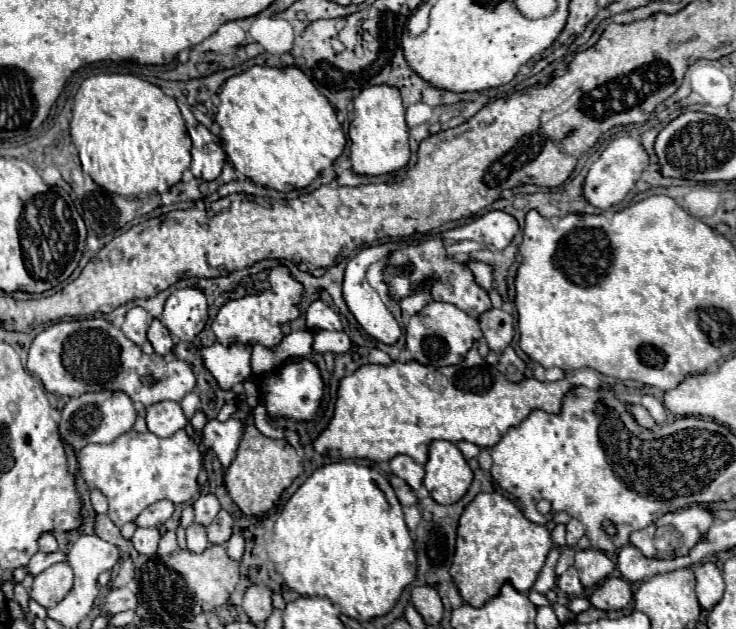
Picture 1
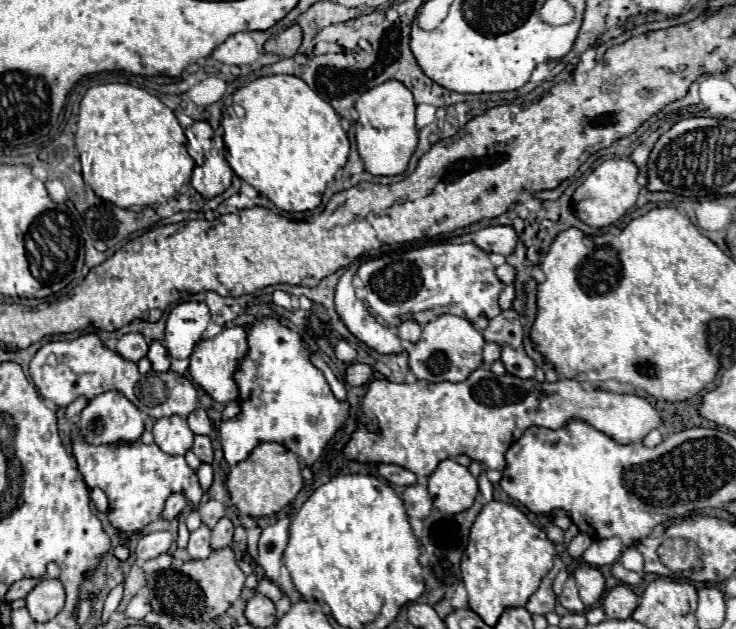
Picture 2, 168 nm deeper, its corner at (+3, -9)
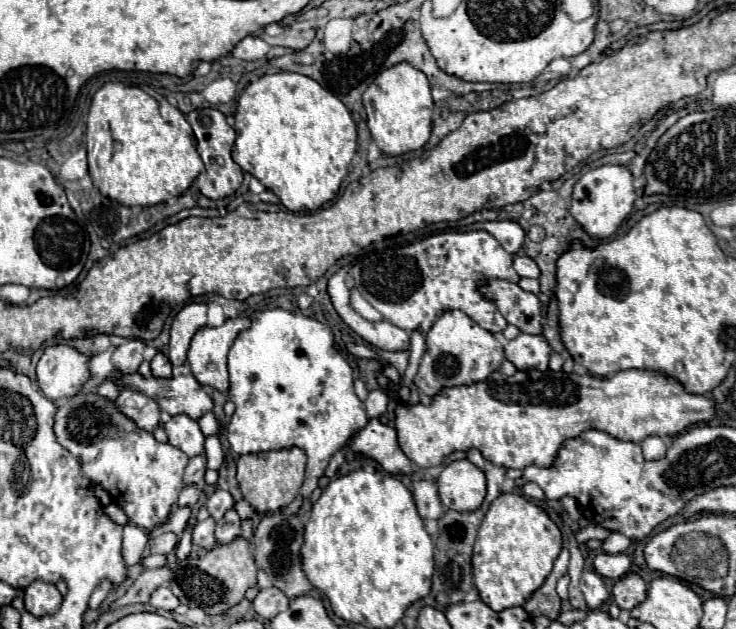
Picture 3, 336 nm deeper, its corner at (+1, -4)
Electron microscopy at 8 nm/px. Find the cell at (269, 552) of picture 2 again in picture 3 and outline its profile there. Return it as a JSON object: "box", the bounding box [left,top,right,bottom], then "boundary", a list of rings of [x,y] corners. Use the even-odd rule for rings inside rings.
{"box":[227,309,367,515],"boundary":[[[269,309],[269,311],[255,311],[251,315],[251,327],[241,331],[229,351],[229,375],[231,375],[231,385],[227,389],[227,395],[235,395],[235,413],[231,417],[231,423],[227,427],[227,439],[233,447],[235,453],[239,455],[245,455],[245,453],[261,453],[261,451],[273,451],[273,449],[285,449],[285,447],[299,447],[307,453],[307,477],[305,477],[305,483],[301,487],[301,495],[303,495],[303,507],[299,511],[299,515],[303,515],[311,503],[309,503],[309,495],[311,491],[317,487],[317,481],[319,477],[323,475],[329,459],[347,443],[347,439],[363,429],[367,425],[367,413],[365,413],[365,403],[359,401],[359,397],[355,395],[355,389],[353,389],[353,369],[351,365],[345,361],[345,357],[335,349],[335,339],[333,339],[333,329],[327,325],[327,323],[321,323],[317,319],[311,319],[311,317],[305,317],[303,313],[299,311],[285,311],[285,309]],[[269,427],[273,427],[273,439],[267,439],[267,433],[269,433]]]}

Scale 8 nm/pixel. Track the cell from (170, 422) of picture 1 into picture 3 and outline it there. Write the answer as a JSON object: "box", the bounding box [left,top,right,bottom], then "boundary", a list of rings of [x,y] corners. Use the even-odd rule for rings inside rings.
{"box":[165,415,205,457],"boundary":[[[175,415],[171,417],[171,421],[167,421],[165,431],[169,435],[169,443],[177,449],[181,449],[185,455],[195,457],[199,453],[203,453],[203,443],[205,443],[205,435],[199,429],[199,423],[193,421],[187,415]]]}

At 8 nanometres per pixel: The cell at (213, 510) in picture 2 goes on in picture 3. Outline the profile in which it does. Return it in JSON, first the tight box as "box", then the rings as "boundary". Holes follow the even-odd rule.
{"box":[207,489,235,521],"boundary":[[[217,489],[207,501],[207,509],[215,521],[219,521],[227,509],[233,509],[233,505],[235,505],[235,501],[233,501],[231,493],[223,491],[223,489]]]}

